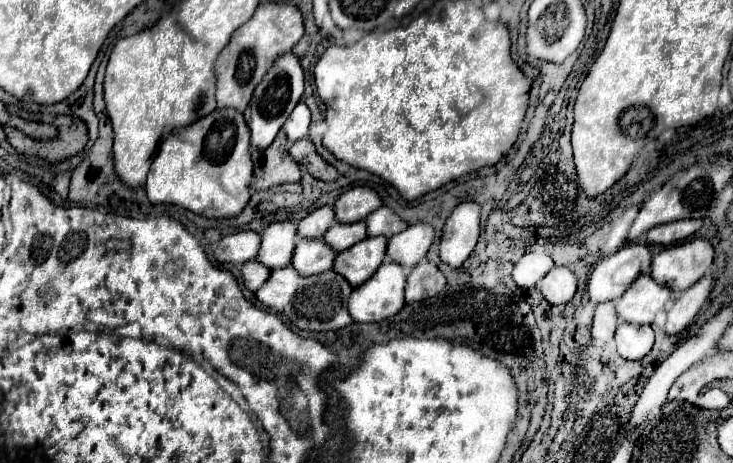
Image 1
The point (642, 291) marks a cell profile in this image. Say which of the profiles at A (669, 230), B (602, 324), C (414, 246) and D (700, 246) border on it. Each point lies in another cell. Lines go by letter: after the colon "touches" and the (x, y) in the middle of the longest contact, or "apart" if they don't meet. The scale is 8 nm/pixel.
A: apart
B: touches (615, 312)
C: apart
D: touches (659, 284)

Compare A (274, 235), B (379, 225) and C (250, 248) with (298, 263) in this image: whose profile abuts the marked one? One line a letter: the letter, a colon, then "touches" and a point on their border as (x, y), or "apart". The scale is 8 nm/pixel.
A: touches (293, 251)
B: apart
C: apart

